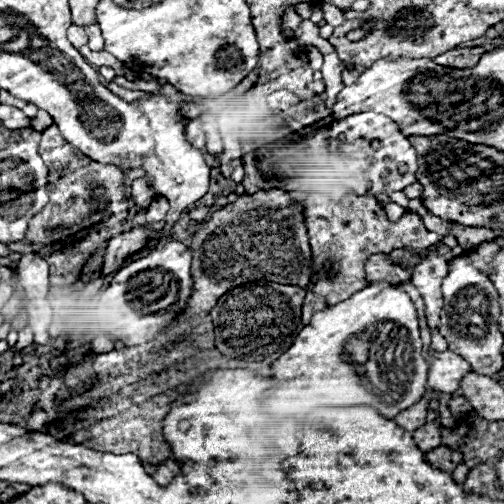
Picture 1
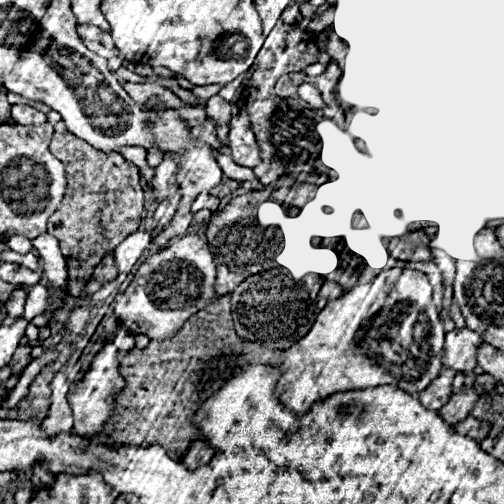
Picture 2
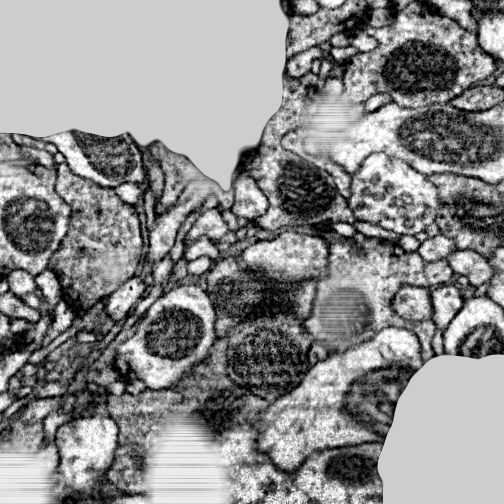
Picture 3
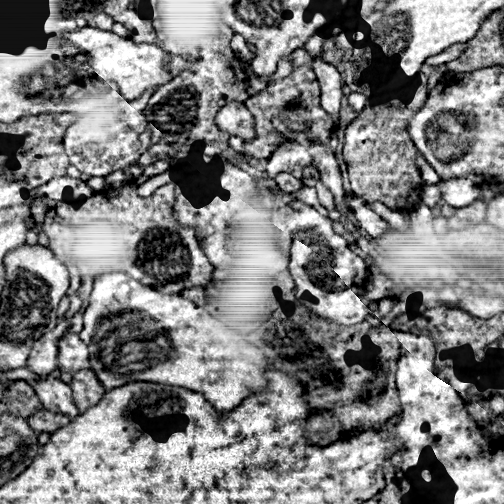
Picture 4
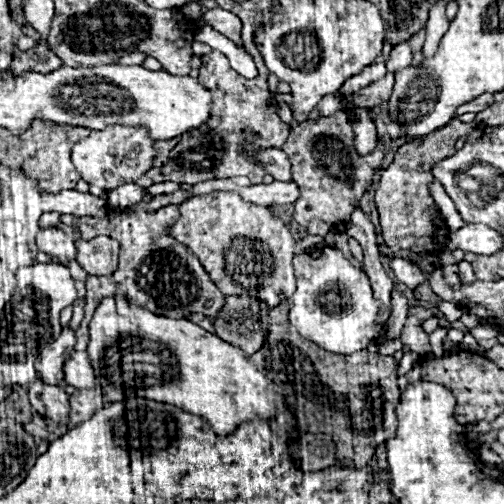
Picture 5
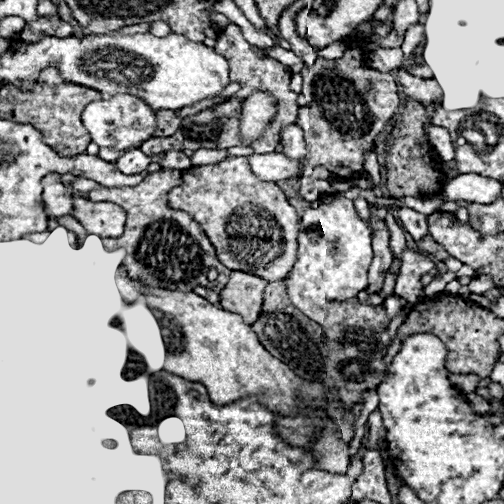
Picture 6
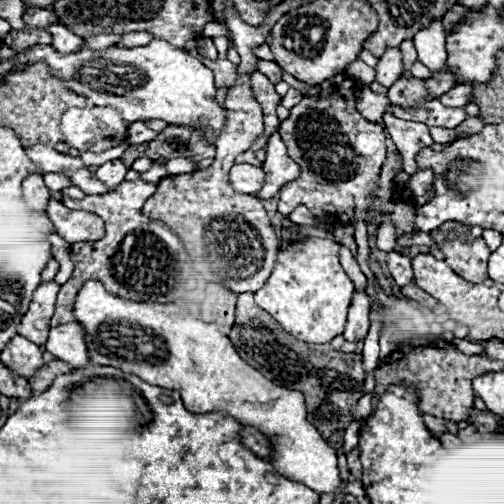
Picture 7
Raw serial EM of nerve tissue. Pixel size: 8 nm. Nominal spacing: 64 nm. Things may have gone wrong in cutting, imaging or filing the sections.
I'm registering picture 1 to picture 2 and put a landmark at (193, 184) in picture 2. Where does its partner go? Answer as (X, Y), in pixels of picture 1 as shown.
(180, 193)

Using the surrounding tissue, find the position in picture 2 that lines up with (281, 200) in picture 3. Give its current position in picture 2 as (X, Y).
(279, 147)

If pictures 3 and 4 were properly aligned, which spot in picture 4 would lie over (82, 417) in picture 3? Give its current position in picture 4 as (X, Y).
(408, 330)

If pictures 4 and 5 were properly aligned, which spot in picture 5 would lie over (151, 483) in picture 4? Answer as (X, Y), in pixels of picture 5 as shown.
(147, 502)

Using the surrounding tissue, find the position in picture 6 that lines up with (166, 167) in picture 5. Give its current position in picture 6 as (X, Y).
(175, 136)

